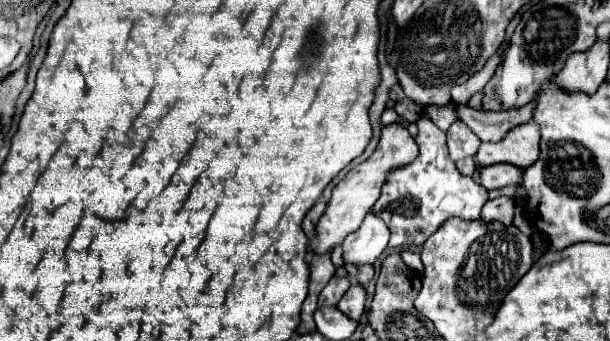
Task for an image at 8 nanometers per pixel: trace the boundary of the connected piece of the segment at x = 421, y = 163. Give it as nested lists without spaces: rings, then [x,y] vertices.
[[[427,112],[417,120],[419,134],[419,156],[415,162],[397,168],[389,174],[379,200],[373,206],[373,214],[385,220],[391,240],[389,248],[403,248],[403,246],[421,246],[447,218],[457,216],[465,220],[477,220],[479,210],[487,201],[488,191],[476,183],[473,178],[459,174],[455,162],[449,160],[445,132],[439,130],[433,120],[429,120]]]

